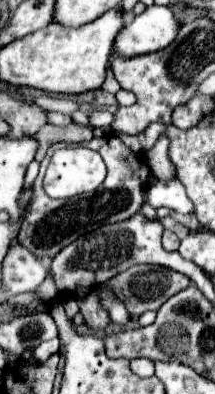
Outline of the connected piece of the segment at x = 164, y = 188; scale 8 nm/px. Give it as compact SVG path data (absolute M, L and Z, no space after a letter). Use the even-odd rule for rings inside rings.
M178 179L170 181L158 181L148 189L148 203L158 207L168 207L178 213L192 213L192 201L186 195L184 185Z

